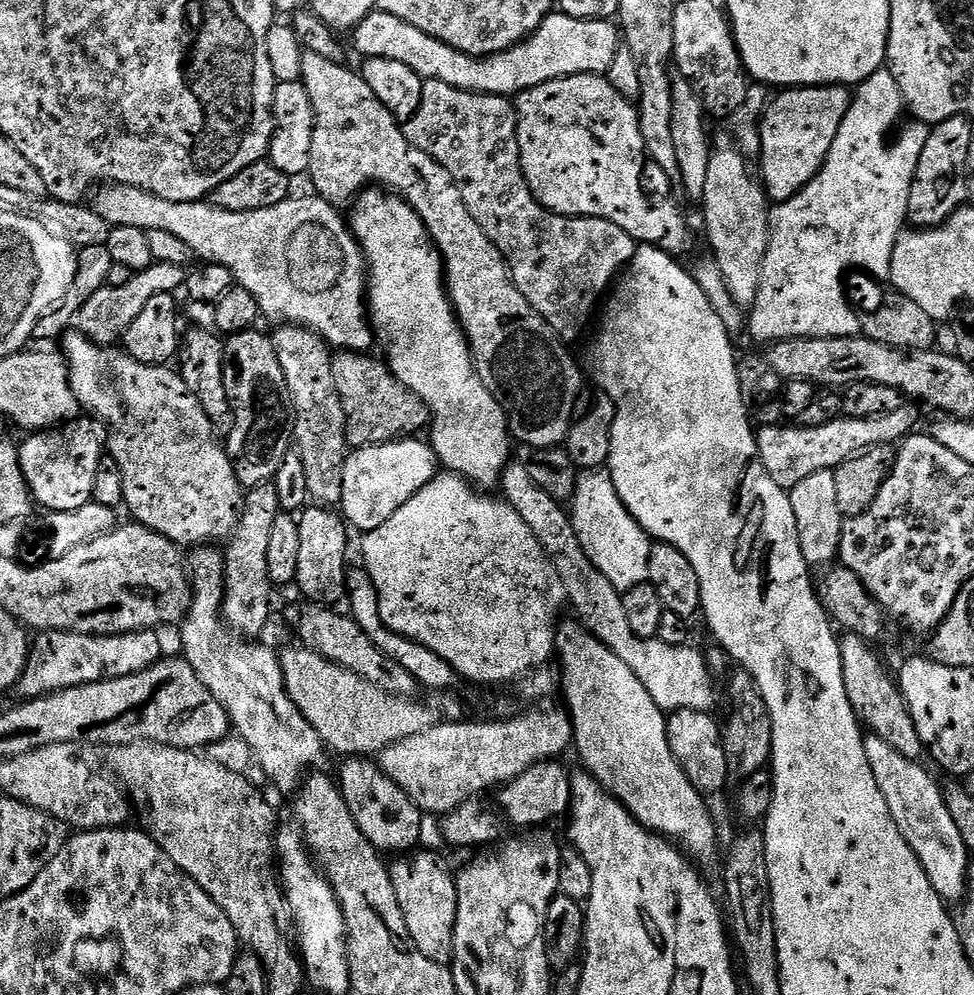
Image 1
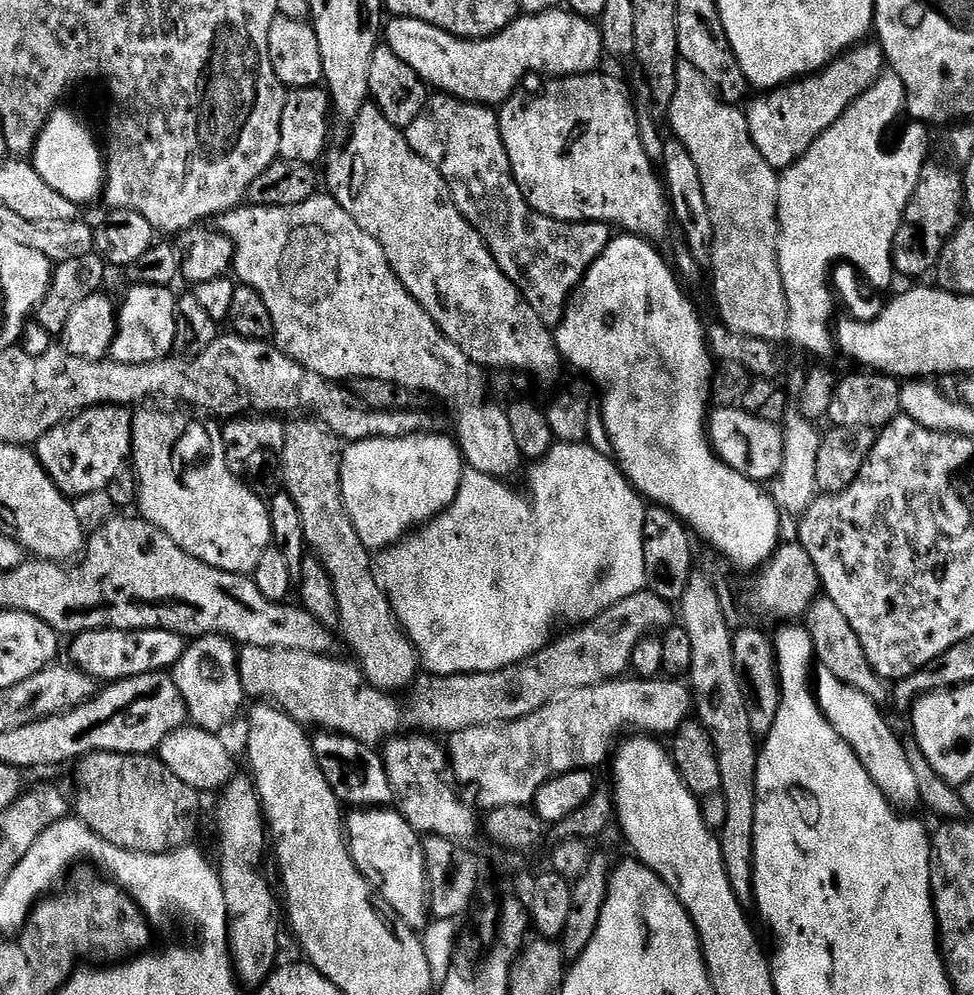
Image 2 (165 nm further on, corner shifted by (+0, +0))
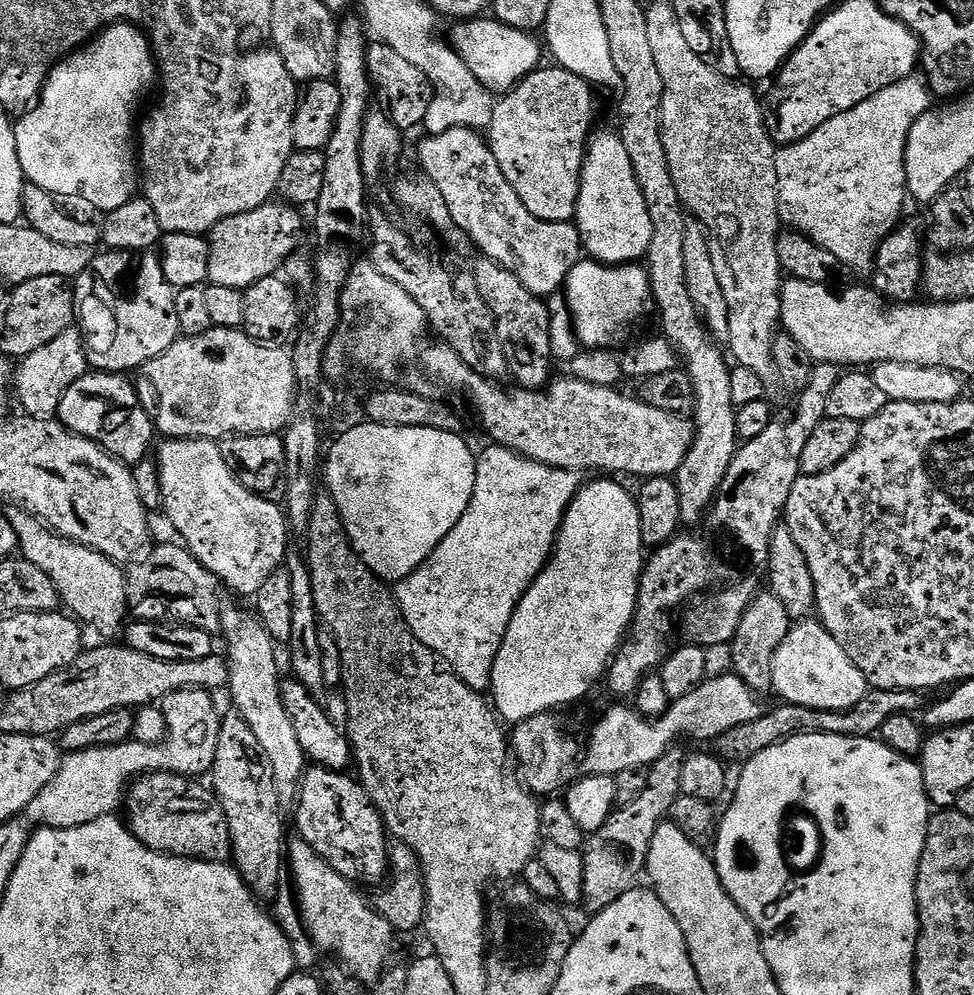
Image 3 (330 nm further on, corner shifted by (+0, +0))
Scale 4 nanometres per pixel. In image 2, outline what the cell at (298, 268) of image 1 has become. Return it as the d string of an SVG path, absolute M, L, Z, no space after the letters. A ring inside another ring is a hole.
M331 194L311 196L306 198L306 202L298 202L298 206L282 206L281 208L241 206L232 208L229 212L223 212L220 216L215 217L214 227L223 236L230 238L230 242L236 247L235 279L243 287L253 288L262 294L262 300L266 302L266 306L270 309L270 316L274 318L274 330L276 331L274 343L287 356L294 358L294 362L298 362L306 370L333 382L381 380L382 382L397 384L400 388L408 388L417 394L427 394L429 397L431 397L430 395L437 396L438 399L445 400L456 411L456 424L460 427L458 447L468 468L497 478L509 478L508 476L514 475L519 470L520 464L522 465L522 457L517 443L514 442L513 431L510 430L508 409L503 403L490 398L490 380L485 369L481 368L479 364L475 364L466 354L462 354L462 350L458 350L458 346L454 342L450 342L450 338L446 338L446 334L442 334L442 330L438 330L438 326L432 321L430 314L426 314L424 307L410 295L406 286L402 286L402 282L394 274L394 270L379 242L370 238L370 234L366 234L366 230L362 230L362 226L358 226L358 222L354 222L354 218L350 218L350 214L346 214L346 210L342 210L342 206L338 206L338 202Z

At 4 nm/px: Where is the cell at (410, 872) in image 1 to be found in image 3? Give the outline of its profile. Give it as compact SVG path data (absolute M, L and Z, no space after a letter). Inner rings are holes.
M319 766L309 767L298 785L300 801L296 804L296 828L300 832L297 833L299 839L306 841L317 856L321 856L340 876L360 886L376 883L379 885L390 871L388 863L390 836L384 827L384 819L373 806L372 799L368 797L363 784L353 777L352 780L344 772L332 772Z

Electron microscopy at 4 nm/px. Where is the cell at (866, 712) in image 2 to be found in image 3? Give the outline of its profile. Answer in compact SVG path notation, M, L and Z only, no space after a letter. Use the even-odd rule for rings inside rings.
M819 622L797 623L778 646L772 663L772 687L781 701L818 710L845 712L850 706L862 702L870 685L862 670L850 662L846 650Z

